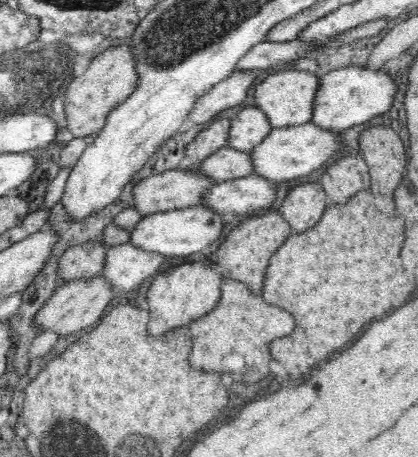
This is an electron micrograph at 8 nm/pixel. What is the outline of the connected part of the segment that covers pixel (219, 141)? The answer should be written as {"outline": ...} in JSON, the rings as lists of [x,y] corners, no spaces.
{"outline":[[[230,119],[210,121],[191,142],[185,146],[187,160],[199,162],[223,147],[227,147]]]}

